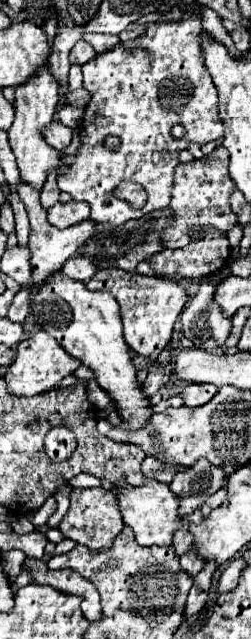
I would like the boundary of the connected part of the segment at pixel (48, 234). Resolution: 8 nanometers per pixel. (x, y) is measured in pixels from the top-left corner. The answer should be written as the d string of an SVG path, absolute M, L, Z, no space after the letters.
M19 177L19 197L21 197L21 201L27 207L29 221L31 221L31 235L29 235L29 251L31 251L29 263L31 263L31 271L33 271L31 285L39 287L39 285L43 285L45 279L49 279L53 273L57 273L69 257L75 255L75 251L97 231L97 227L89 219L87 219L87 223L79 223L79 227L67 227L63 231L59 231L57 227L49 227L47 213L45 213L45 209L39 203L39 189L31 187L21 177Z

